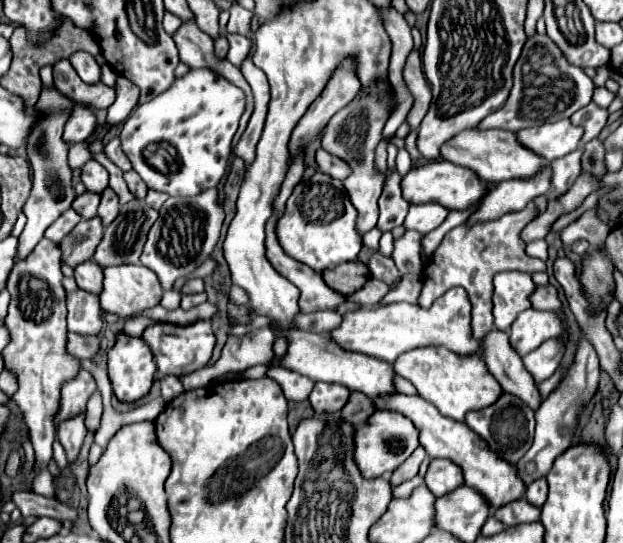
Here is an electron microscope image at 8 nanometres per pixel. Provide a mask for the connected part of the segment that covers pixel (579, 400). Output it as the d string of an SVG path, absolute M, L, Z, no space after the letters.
M582 337L578 353L576 353L576 361L570 367L568 377L548 395L544 405L540 405L536 409L534 443L528 449L528 453L518 461L518 473L520 473L522 481L526 481L526 485L530 485L536 477L544 477L550 471L554 459L570 447L570 441L572 441L574 429L576 429L576 419L582 411L582 405L588 403L592 399L592 395L596 393L598 379L600 379L600 361L596 357L596 351L588 345L588 339Z

